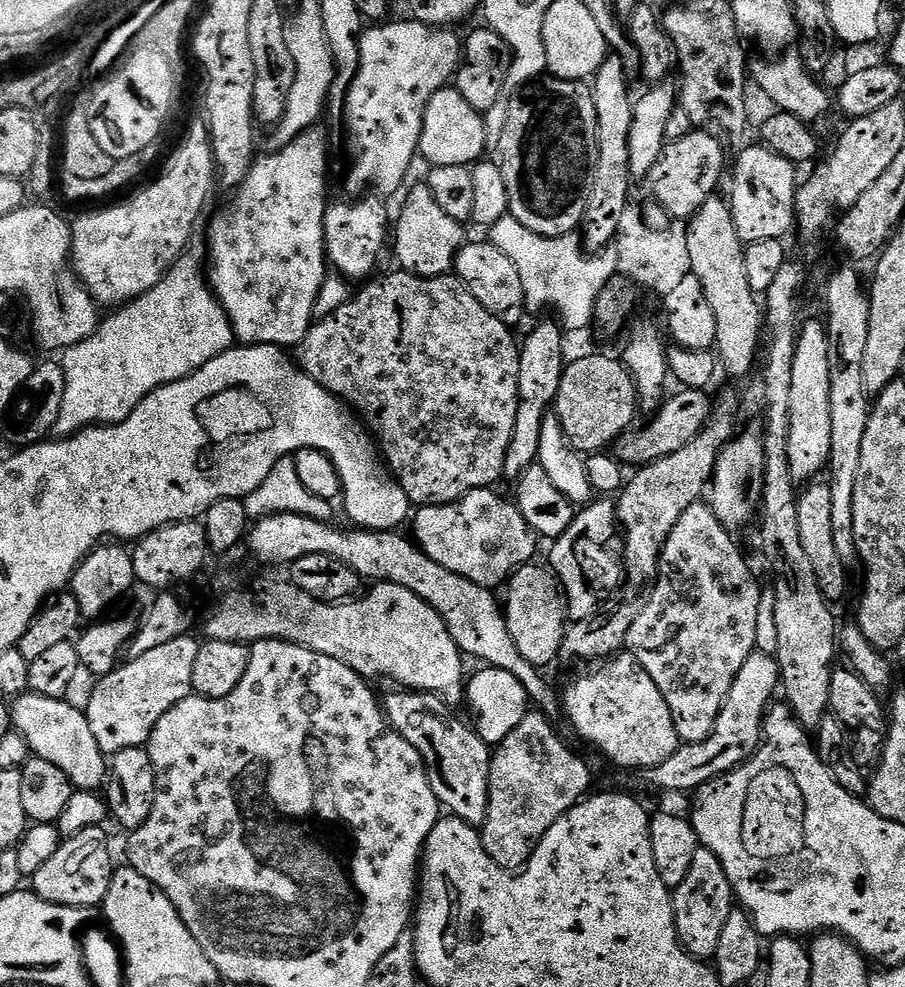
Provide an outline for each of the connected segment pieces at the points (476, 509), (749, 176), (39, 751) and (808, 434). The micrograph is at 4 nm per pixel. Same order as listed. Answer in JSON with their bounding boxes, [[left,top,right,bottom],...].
[[415,488,538,590],[730,147,797,245],[11,694,110,789],[788,320,830,482]]

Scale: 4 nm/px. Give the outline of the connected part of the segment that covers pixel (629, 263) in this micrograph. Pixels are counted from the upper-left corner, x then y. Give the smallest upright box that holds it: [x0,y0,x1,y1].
[614,198,692,297]

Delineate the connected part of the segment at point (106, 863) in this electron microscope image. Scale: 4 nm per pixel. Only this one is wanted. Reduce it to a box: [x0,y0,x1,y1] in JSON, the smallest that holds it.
[31,827,114,908]

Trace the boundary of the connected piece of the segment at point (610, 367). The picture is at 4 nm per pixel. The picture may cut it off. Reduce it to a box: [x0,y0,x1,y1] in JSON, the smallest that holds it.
[554,356,637,454]

